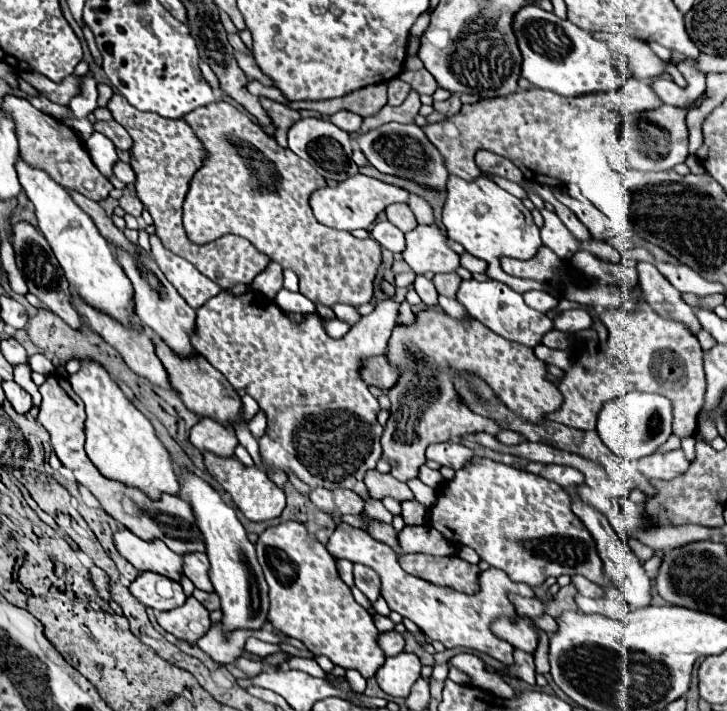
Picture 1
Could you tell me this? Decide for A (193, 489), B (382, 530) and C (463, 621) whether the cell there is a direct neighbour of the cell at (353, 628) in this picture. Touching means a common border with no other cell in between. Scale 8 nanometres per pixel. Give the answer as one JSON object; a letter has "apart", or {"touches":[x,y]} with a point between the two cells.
{"A":{"touches":[265,580]},"B":"apart","C":{"touches":[330,552]}}

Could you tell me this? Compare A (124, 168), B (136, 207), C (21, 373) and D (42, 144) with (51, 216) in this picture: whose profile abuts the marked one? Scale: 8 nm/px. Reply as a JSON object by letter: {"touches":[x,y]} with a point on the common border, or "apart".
{"A":"apart","B":"apart","C":"apart","D":{"touches":[45,171]}}

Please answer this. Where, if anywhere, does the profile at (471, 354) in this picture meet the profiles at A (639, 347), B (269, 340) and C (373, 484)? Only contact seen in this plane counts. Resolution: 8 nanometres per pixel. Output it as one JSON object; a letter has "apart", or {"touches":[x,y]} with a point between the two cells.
{"A":{"touches":[562,400]},"B":{"touches":[380,441]},"C":{"touches":[397,478]}}

